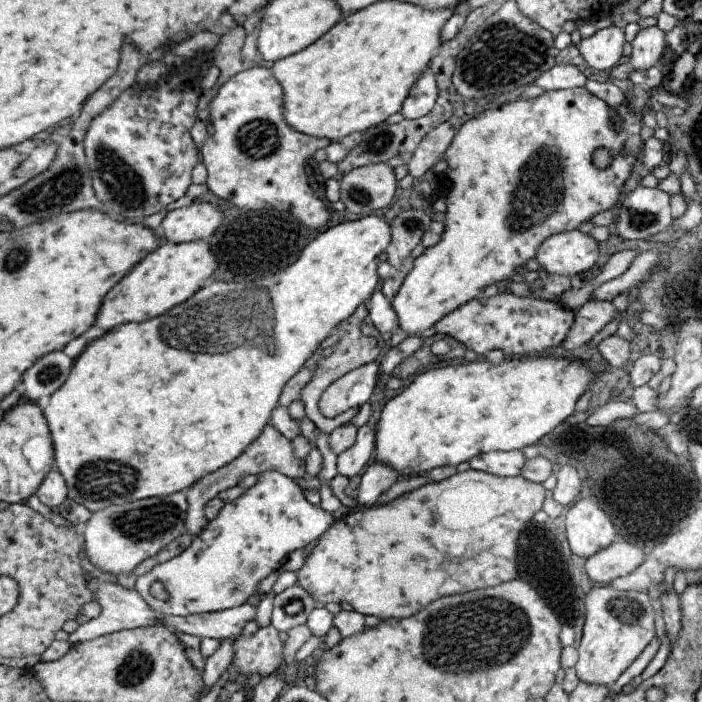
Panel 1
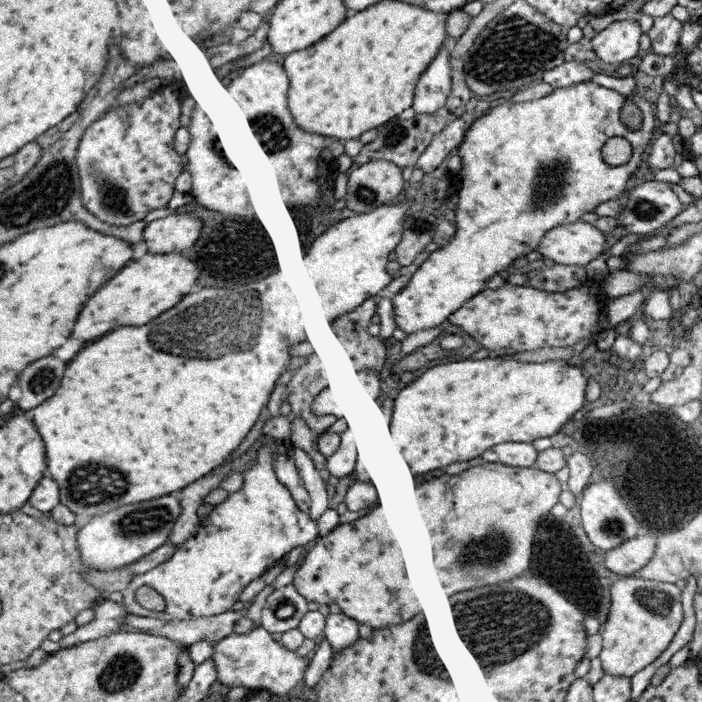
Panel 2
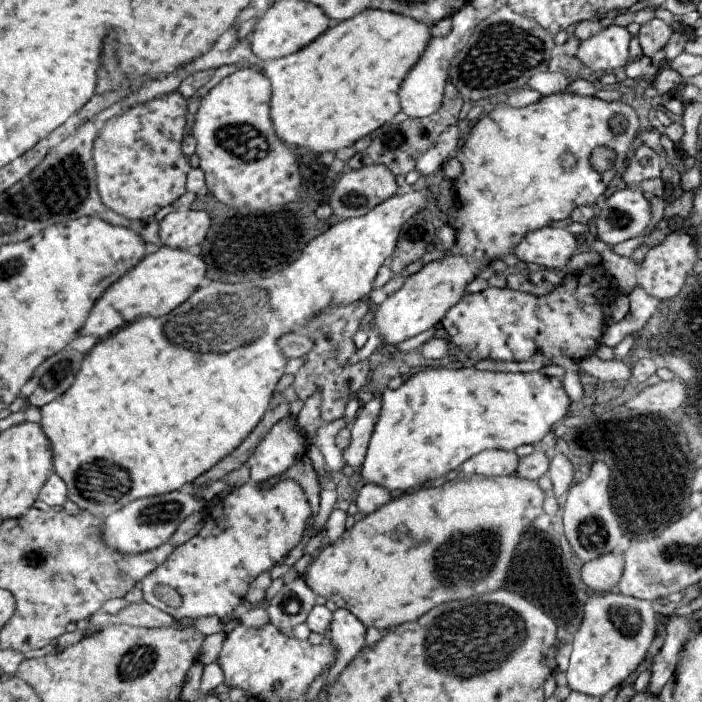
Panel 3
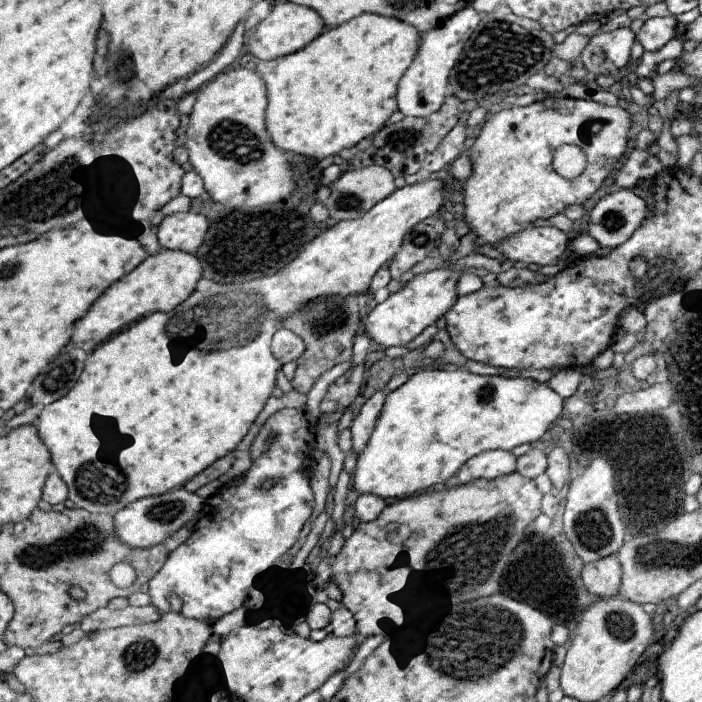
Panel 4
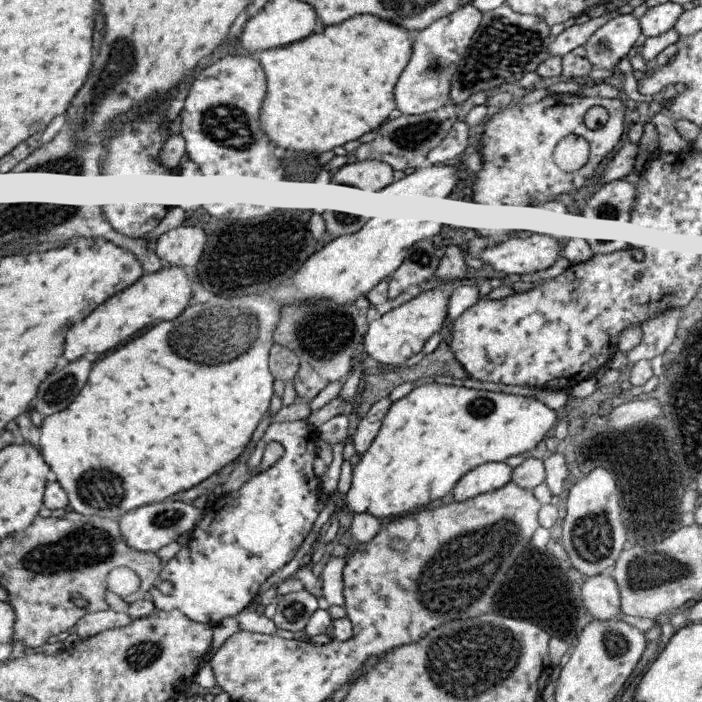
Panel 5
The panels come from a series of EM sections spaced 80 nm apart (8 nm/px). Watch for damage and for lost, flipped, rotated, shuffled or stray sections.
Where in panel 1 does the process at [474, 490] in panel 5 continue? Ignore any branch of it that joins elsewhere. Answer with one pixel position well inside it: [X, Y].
[504, 463]

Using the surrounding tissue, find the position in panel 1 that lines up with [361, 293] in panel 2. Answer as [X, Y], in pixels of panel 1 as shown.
[353, 297]

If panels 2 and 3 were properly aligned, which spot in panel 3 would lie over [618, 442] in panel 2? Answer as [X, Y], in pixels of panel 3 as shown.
[605, 448]

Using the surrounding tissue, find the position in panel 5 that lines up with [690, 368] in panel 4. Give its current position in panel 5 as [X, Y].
[689, 377]

